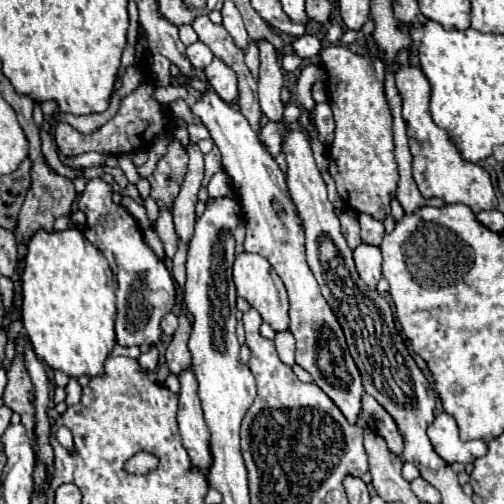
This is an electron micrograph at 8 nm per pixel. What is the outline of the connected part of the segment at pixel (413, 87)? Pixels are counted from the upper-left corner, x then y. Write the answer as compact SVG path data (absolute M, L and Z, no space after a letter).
M401 49L395 55L397 71L395 71L395 85L399 89L399 95L403 99L403 119L407 125L407 137L409 137L409 149L413 155L413 179L425 199L439 197L445 203L465 203L473 209L473 213L479 213L483 209L494 209L497 206L497 197L494 192L489 173L479 167L477 163L465 161L457 149L457 145L451 141L445 129L439 129L429 113L429 95L431 85L427 77L423 75L421 67L417 67L411 61L411 51Z

